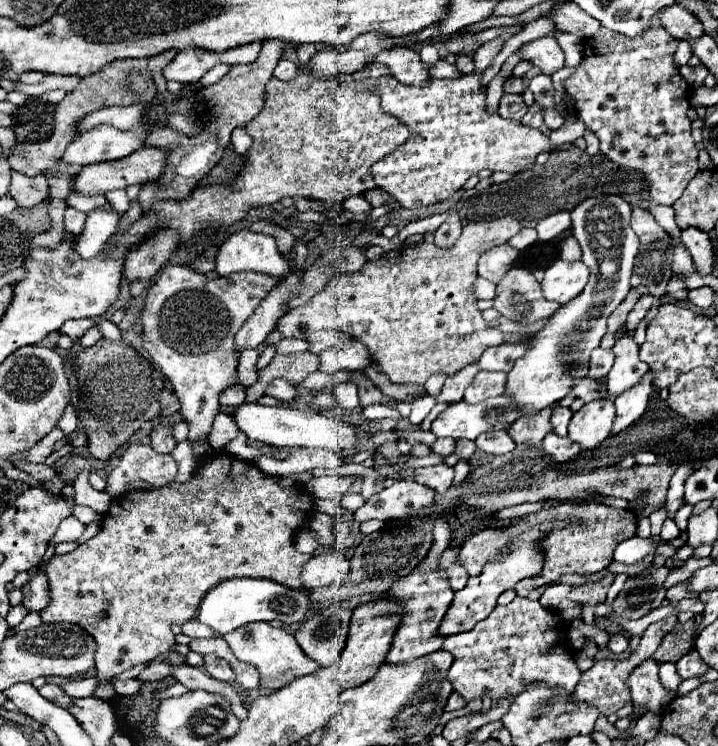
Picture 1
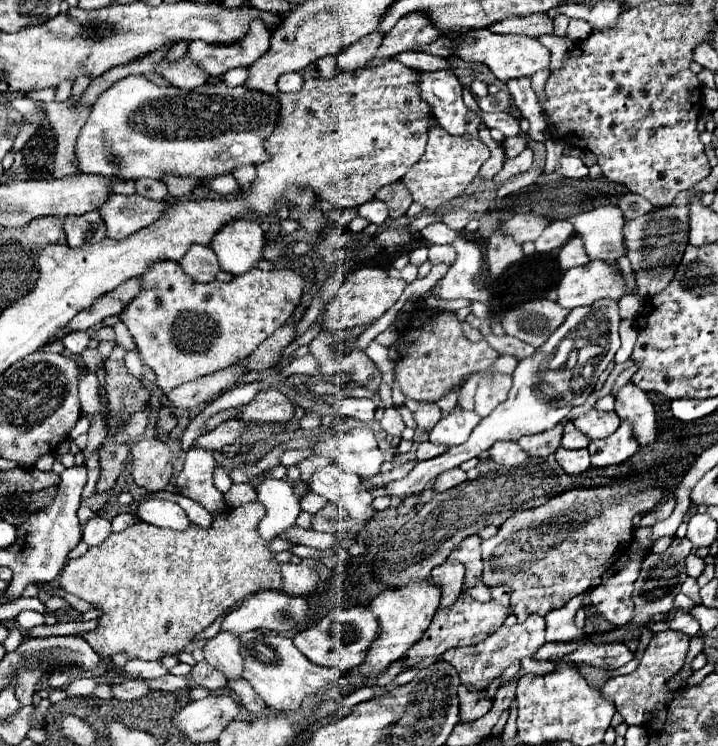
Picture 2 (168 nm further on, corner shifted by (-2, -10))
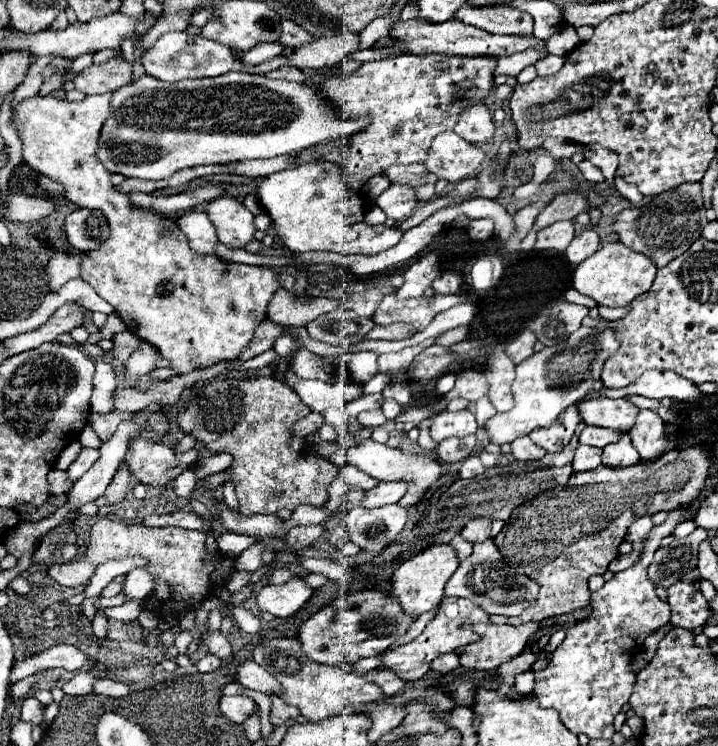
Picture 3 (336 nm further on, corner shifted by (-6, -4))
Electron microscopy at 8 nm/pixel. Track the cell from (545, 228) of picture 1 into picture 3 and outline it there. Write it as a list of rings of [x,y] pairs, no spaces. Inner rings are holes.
[[[558,221],[558,223],[552,223],[550,227],[544,227],[542,231],[536,233],[534,249],[536,251],[548,251],[548,249],[564,251],[570,245],[570,241],[574,239],[574,235],[576,235],[574,221]]]

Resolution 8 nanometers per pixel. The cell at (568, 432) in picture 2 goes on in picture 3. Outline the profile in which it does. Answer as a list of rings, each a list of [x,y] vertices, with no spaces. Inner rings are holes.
[[[586,425],[582,435],[580,435],[580,443],[584,445],[592,445],[592,447],[606,447],[610,443],[616,443],[626,431],[620,429],[602,429],[602,427],[590,427]]]

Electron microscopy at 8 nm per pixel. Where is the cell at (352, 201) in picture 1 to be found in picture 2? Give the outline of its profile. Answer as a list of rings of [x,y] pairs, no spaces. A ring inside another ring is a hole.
[[[372,199],[370,203],[364,203],[362,207],[358,207],[358,215],[364,217],[364,219],[368,219],[370,223],[382,225],[388,219],[388,207],[382,205],[382,201]]]

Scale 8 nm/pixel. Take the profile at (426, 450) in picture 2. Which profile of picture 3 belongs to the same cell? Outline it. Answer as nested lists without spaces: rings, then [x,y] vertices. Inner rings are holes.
[[[470,435],[470,437],[464,437],[464,439],[446,439],[438,445],[436,455],[438,455],[438,459],[450,461],[450,463],[462,461],[472,453],[474,445],[476,445],[476,435]]]

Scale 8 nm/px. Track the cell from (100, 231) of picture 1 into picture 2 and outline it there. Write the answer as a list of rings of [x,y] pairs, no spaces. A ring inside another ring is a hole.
[[[112,195],[102,209],[98,209],[102,221],[106,223],[106,237],[124,239],[130,233],[154,223],[158,215],[166,209],[170,201],[150,201],[140,195]]]

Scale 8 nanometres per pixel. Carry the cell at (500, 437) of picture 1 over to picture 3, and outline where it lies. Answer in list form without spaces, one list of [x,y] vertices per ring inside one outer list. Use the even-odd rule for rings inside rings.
[[[518,437],[516,441],[512,441],[512,455],[518,461],[536,461],[546,455],[546,449],[532,443],[530,437]]]

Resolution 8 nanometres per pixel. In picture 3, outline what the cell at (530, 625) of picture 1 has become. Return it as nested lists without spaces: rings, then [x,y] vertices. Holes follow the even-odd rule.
[[[538,623],[512,627],[512,625],[476,625],[480,641],[466,645],[460,663],[466,669],[496,669],[498,665],[514,659],[524,649],[526,641],[538,631]]]

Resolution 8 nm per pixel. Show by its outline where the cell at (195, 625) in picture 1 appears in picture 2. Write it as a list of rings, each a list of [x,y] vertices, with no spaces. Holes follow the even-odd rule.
[[[220,631],[216,637],[208,639],[202,647],[206,663],[220,669],[228,679],[242,677],[242,655],[238,651],[238,637]]]

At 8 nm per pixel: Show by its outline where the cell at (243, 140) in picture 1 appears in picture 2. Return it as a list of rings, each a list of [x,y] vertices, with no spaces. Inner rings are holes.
[[[238,165],[238,167],[234,167],[232,175],[240,183],[240,187],[246,187],[246,183],[250,183],[250,179],[254,179],[254,165]]]

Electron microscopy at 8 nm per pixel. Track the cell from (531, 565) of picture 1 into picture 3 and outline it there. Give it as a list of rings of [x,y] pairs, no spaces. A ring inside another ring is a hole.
[[[444,597],[444,601],[440,603],[440,611],[438,615],[426,625],[426,629],[410,643],[400,645],[392,651],[386,651],[382,655],[382,661],[378,665],[378,669],[390,669],[394,671],[400,679],[404,681],[416,681],[422,679],[428,671],[430,671],[430,663],[450,651],[458,651],[474,641],[478,641],[478,635],[472,631],[472,625],[476,623],[488,623],[488,613],[484,609],[478,609],[478,605],[466,601],[466,599],[456,599],[456,597]]]

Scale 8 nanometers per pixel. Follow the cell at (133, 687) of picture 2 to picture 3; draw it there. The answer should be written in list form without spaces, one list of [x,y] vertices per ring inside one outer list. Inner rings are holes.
[[[98,677],[94,681],[94,693],[104,695],[104,697],[124,697],[126,693],[130,693],[130,689],[122,681],[108,679],[108,677]]]

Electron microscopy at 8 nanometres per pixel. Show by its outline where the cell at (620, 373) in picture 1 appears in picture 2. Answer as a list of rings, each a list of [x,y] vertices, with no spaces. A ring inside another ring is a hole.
[[[628,381],[624,387],[616,393],[616,409],[618,417],[622,421],[630,421],[634,425],[634,437],[638,443],[650,445],[656,439],[656,413],[654,405],[648,399],[648,393],[640,391],[632,381]]]

